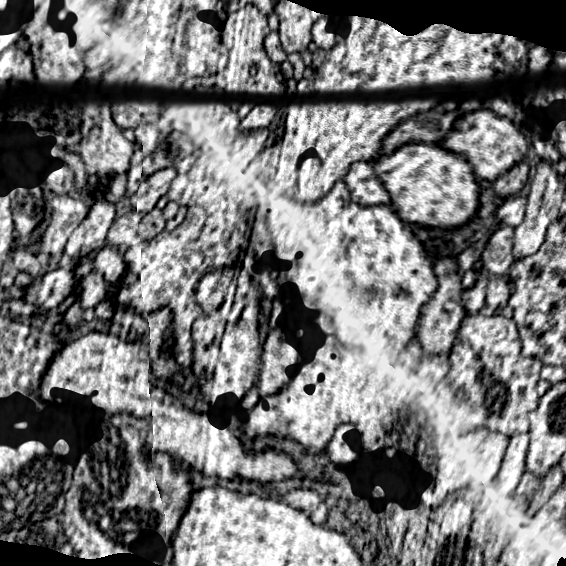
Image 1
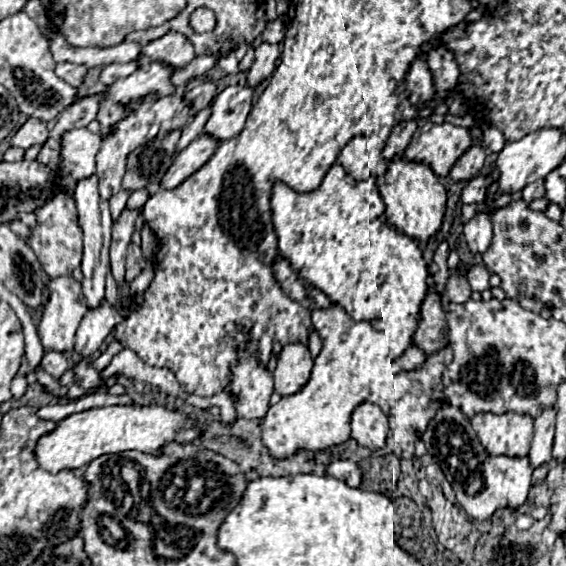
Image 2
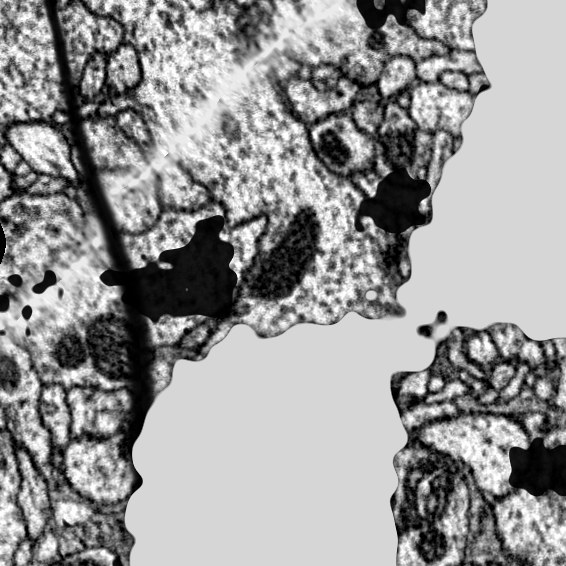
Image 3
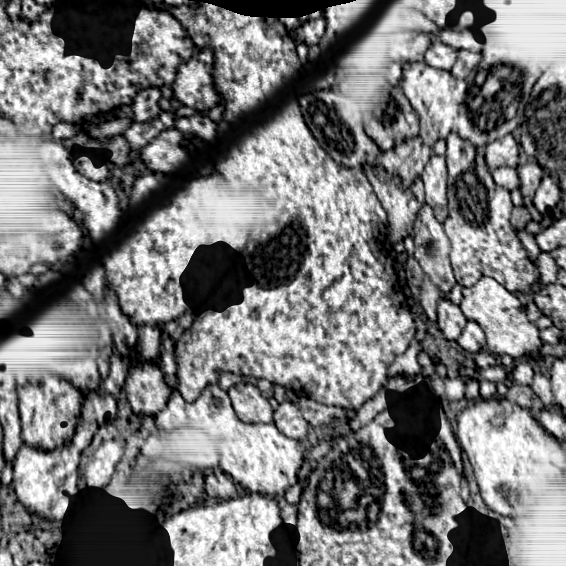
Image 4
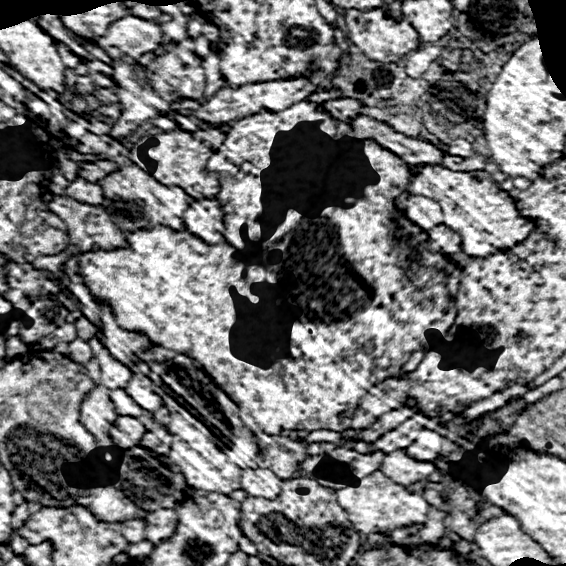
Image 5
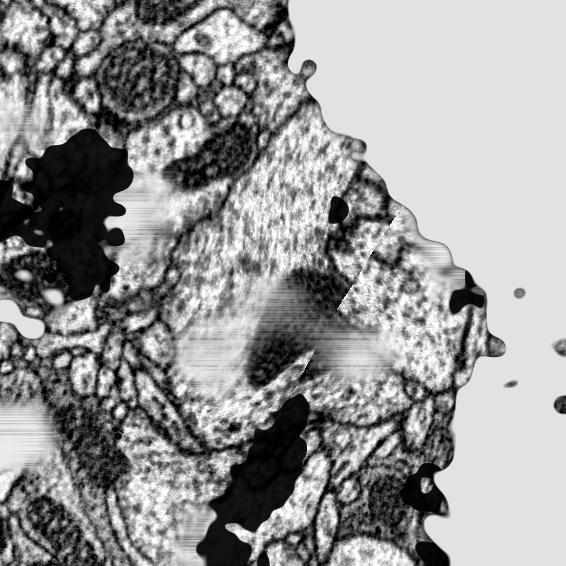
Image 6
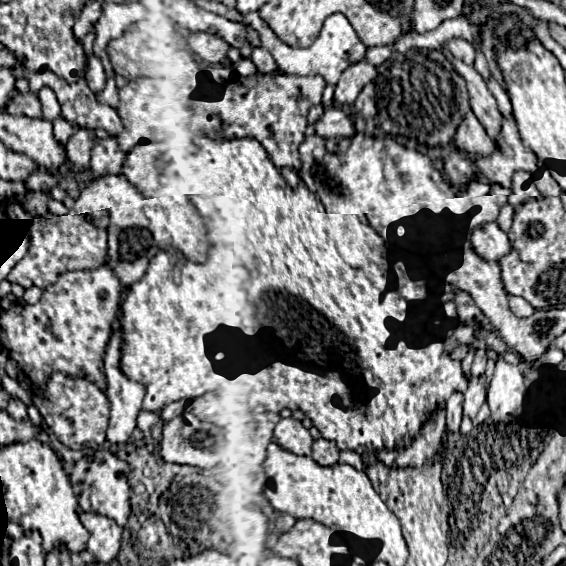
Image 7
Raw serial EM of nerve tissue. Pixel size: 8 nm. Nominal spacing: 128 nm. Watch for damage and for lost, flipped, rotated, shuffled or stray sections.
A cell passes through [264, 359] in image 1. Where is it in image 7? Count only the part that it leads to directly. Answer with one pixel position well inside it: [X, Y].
[295, 439]

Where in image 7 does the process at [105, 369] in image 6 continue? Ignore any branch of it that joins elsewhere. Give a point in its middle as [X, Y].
[474, 397]

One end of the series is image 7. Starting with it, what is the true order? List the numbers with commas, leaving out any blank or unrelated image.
7, 6, 5, 4, 3, 2, 1

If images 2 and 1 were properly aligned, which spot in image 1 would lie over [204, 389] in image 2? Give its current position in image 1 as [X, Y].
[177, 370]

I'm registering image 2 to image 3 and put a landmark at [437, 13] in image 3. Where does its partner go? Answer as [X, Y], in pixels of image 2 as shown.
[129, 1]

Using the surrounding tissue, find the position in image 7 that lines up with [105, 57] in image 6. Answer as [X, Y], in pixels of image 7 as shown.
[444, 69]

